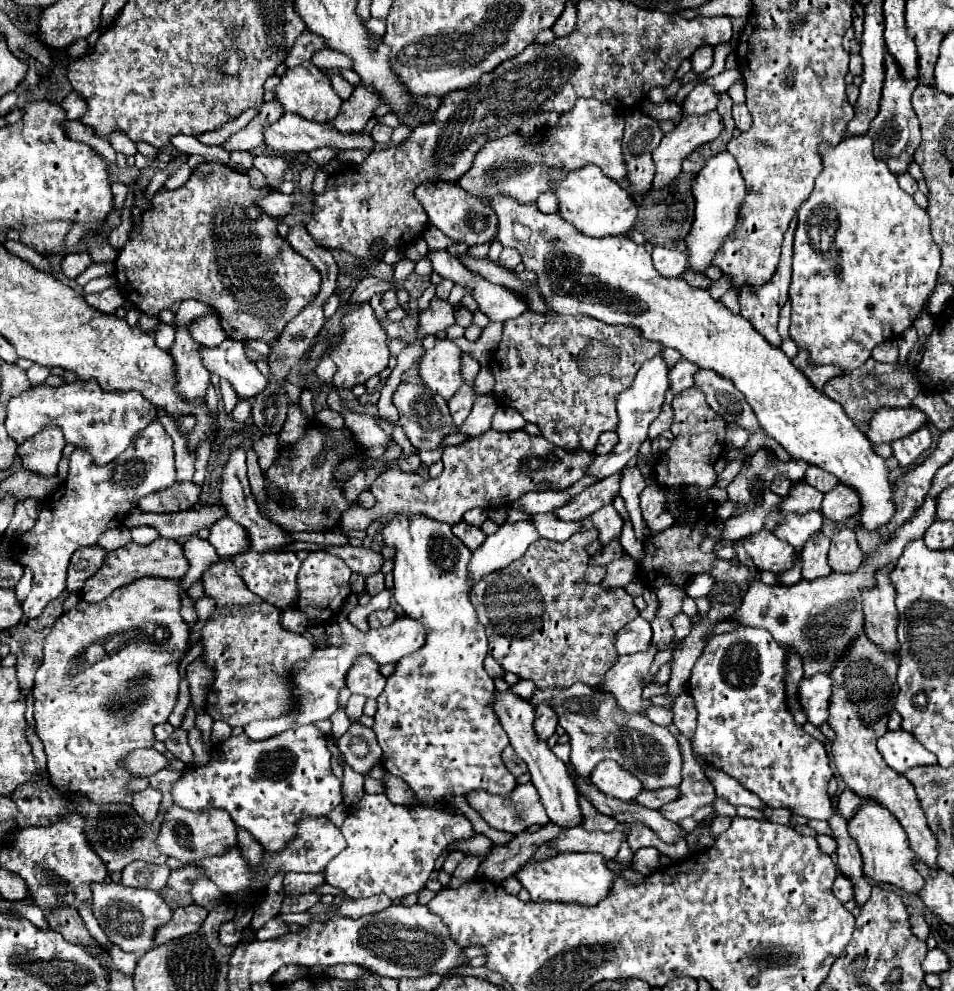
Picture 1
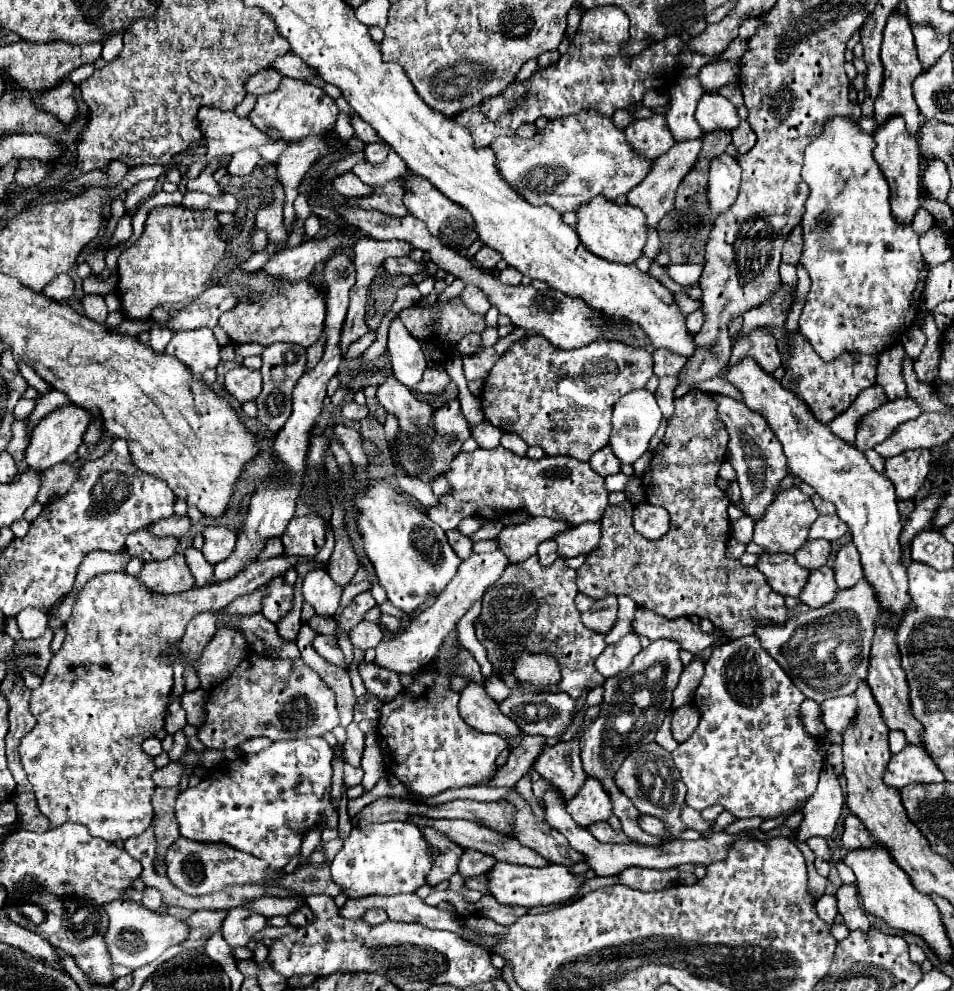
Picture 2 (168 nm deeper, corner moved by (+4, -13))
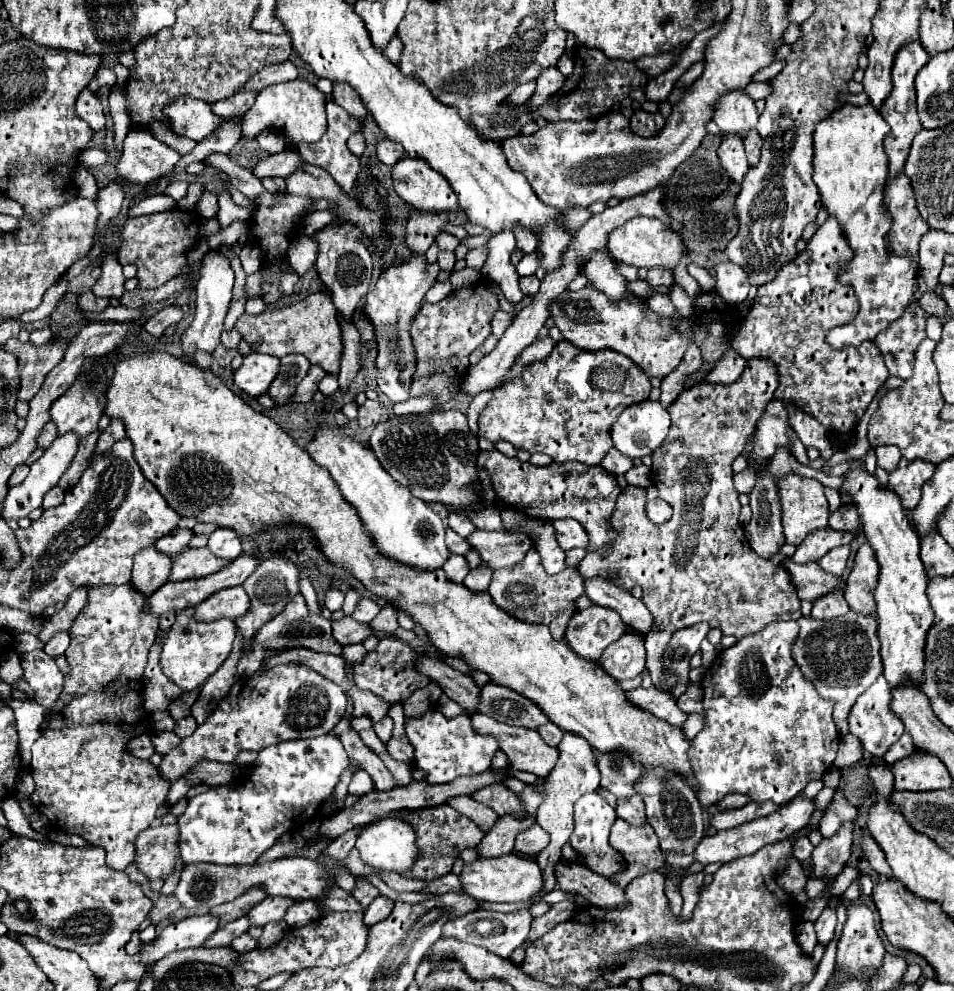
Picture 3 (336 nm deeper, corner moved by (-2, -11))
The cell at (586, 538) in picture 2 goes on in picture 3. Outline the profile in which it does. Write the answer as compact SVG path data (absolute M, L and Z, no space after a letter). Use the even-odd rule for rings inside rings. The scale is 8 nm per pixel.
M570 518L564 520L554 520L554 530L556 530L556 540L564 552L572 548L588 548L588 536L586 530Z

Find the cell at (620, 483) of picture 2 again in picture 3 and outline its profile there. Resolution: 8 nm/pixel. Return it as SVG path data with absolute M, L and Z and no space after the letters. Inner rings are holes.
M644 464L642 466L634 466L632 470L628 470L624 474L624 478L626 478L626 482L630 486L642 486L642 488L646 488L646 486L652 484L652 480L650 480L650 468L644 466Z

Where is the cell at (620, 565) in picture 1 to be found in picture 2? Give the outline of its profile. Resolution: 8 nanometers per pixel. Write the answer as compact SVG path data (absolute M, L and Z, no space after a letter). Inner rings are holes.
M606 596L594 602L594 606L582 614L582 624L594 632L608 634L612 626L616 624L618 614L618 602L616 596Z

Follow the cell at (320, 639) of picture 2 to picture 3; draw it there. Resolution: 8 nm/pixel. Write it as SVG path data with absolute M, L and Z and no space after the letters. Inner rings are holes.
M294 594L290 598L290 604L286 604L286 608L274 618L270 620L268 624L264 624L260 630L258 630L258 636L254 636L254 646L250 648L250 652L246 652L240 662L238 662L238 670L242 674L254 674L260 664L264 662L264 658L270 654L270 652L276 652L276 650L282 650L282 648L296 648L296 646L304 646L304 648L310 648L314 652L326 652L326 654L342 654L342 646L334 640L332 636L332 628L330 628L330 620L326 620L324 616L314 616L308 612L306 604L304 604L304 598L302 594Z

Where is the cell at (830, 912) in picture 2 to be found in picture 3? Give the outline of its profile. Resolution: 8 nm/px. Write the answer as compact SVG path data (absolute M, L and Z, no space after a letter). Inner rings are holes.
M826 906L820 914L820 918L816 920L816 936L818 942L828 944L834 938L834 928L836 928L836 910Z

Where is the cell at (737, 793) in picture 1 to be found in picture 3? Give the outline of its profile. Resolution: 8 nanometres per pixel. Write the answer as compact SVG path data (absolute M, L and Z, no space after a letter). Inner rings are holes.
M832 765L824 773L823 777L824 786L836 789L839 785L840 773L839 769Z

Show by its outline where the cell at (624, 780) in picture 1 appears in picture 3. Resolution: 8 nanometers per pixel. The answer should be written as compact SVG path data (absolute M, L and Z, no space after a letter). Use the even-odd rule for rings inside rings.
M588 792L574 804L574 832L572 832L570 844L574 850L578 850L584 856L584 866L588 866L590 870L606 878L624 868L618 862L620 854L608 844L608 834L610 834L614 820L616 820L614 808L608 806L608 802L598 792Z

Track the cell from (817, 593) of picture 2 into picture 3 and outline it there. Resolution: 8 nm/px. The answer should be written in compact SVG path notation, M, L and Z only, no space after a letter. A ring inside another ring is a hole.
M830 592L830 596L822 596L812 602L812 618L830 620L844 616L848 612L848 604L844 600L844 592Z

